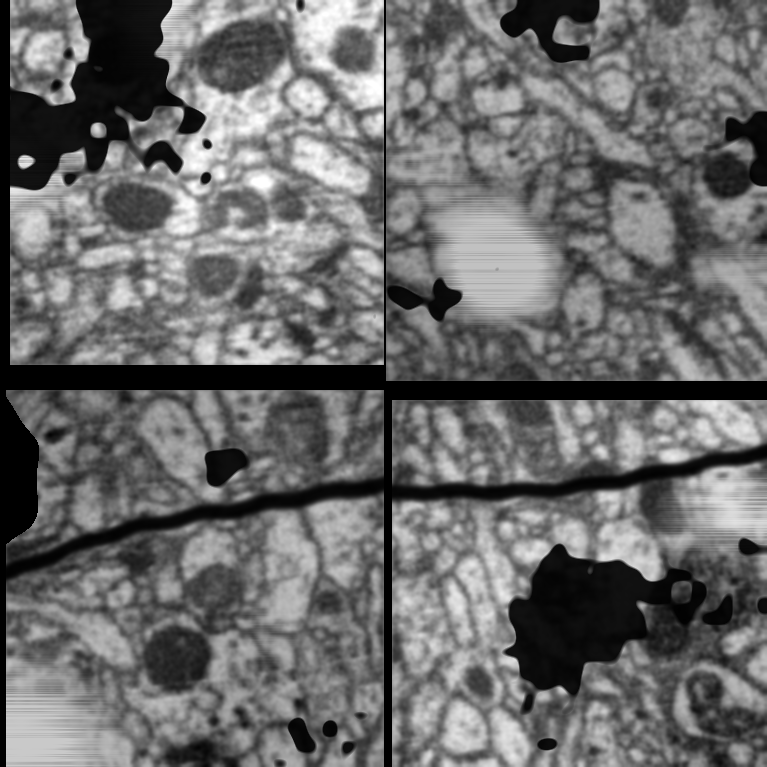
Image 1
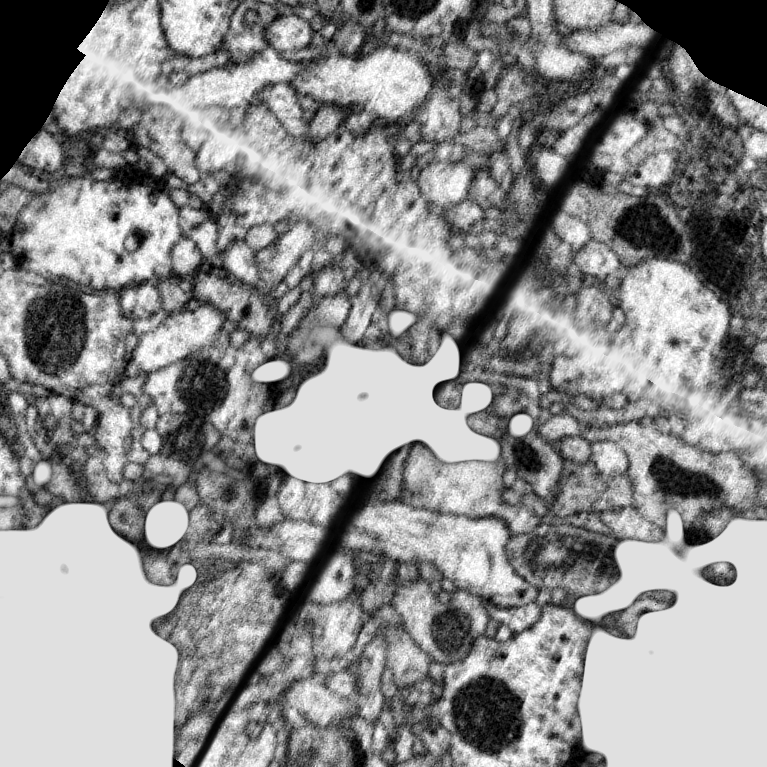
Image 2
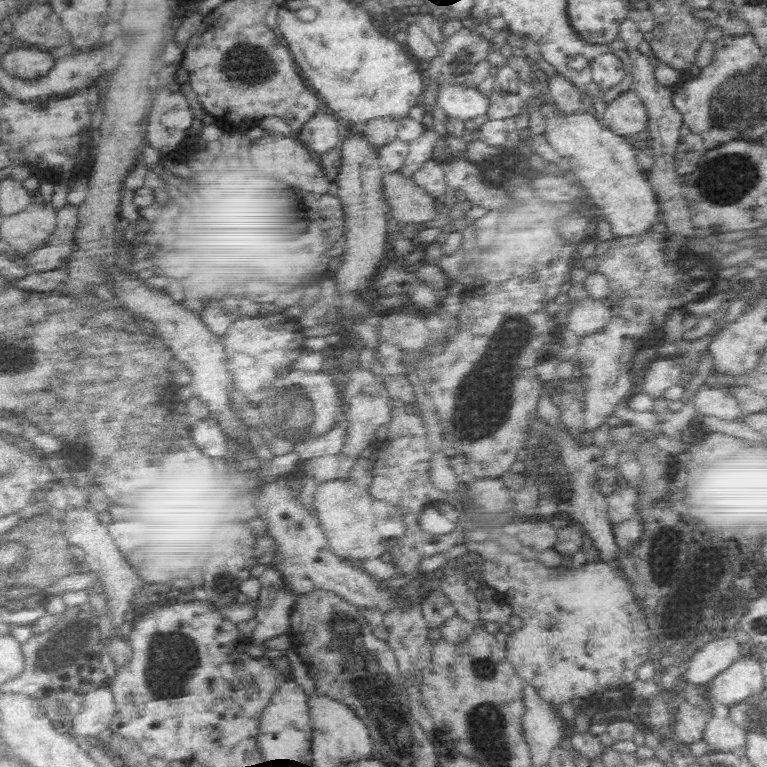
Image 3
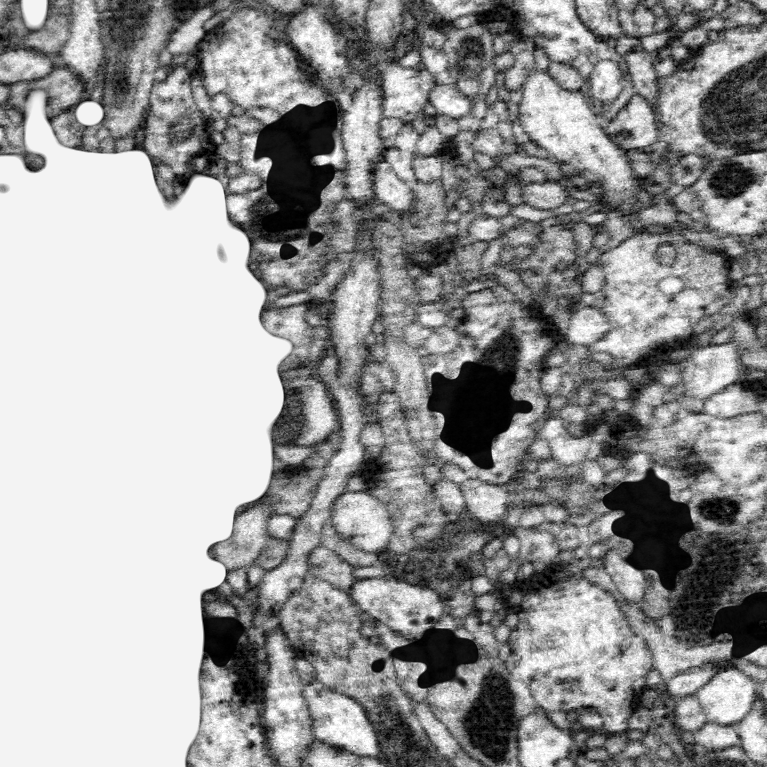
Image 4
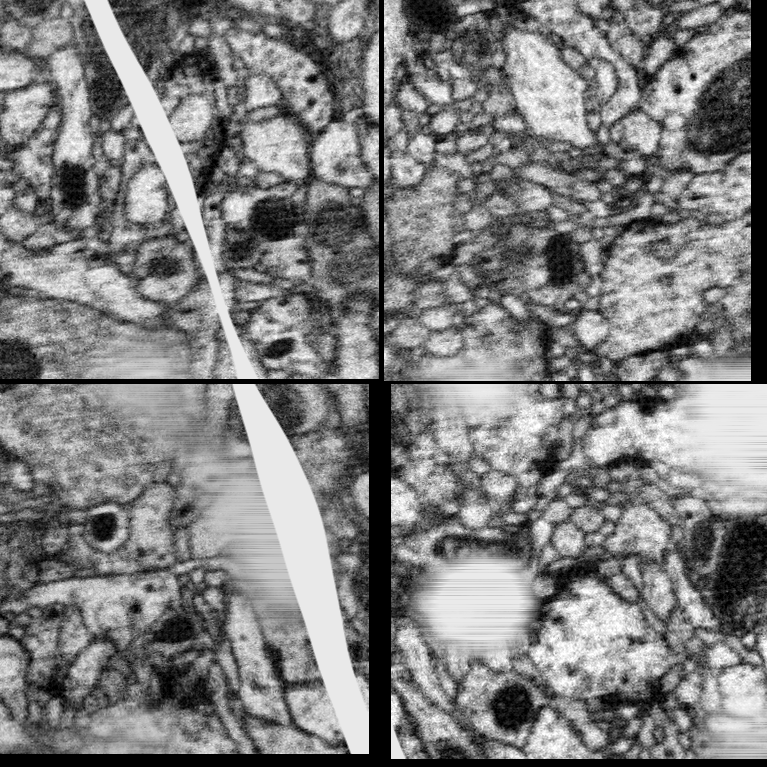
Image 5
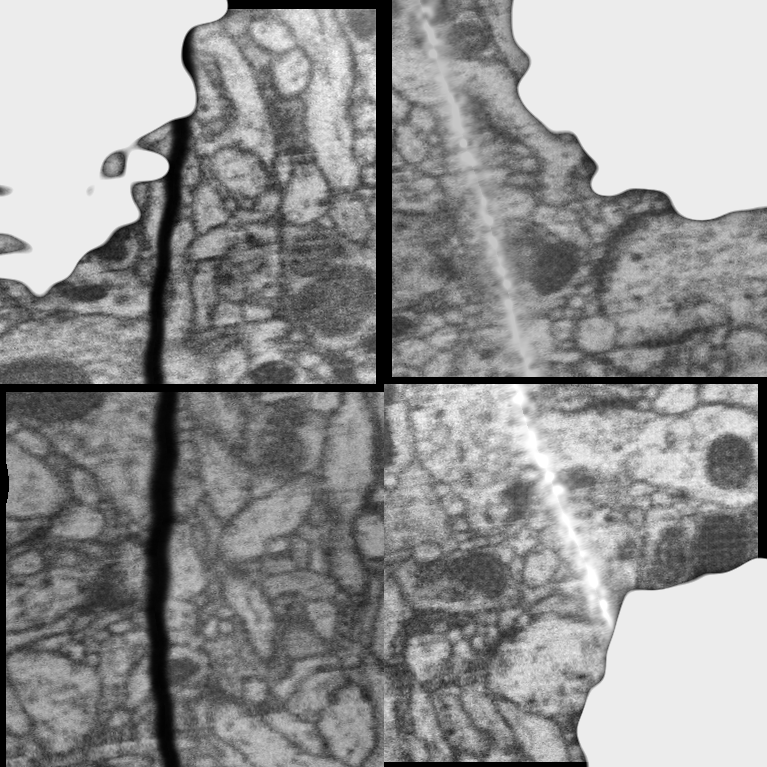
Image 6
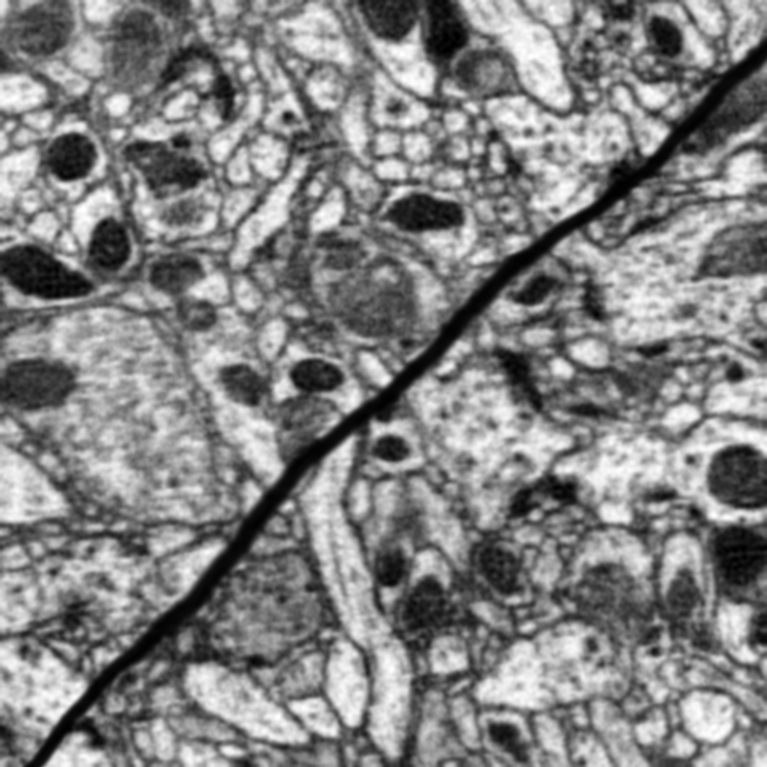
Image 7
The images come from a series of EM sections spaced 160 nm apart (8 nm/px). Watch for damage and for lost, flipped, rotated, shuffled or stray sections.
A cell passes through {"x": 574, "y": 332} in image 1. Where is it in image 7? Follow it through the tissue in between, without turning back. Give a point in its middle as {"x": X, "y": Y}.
{"x": 591, "y": 354}

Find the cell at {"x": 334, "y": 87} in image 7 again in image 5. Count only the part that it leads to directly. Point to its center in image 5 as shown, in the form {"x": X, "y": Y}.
{"x": 345, "y": 22}

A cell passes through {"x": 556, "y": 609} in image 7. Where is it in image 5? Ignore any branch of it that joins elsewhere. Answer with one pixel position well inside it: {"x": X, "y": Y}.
{"x": 570, "y": 542}

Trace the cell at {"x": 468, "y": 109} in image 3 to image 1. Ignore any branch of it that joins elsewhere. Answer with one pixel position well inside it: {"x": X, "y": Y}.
{"x": 501, "y": 97}

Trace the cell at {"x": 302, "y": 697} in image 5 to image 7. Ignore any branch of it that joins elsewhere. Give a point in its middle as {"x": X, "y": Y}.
{"x": 349, "y": 682}

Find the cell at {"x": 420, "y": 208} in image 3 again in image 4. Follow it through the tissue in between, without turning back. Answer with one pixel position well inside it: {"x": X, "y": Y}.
{"x": 396, "y": 195}

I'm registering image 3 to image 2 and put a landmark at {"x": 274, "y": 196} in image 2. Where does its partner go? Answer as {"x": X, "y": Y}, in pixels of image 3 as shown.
{"x": 471, "y": 171}

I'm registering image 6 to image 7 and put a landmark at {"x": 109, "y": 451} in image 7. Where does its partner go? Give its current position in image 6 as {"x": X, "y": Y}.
{"x": 138, "y": 456}

